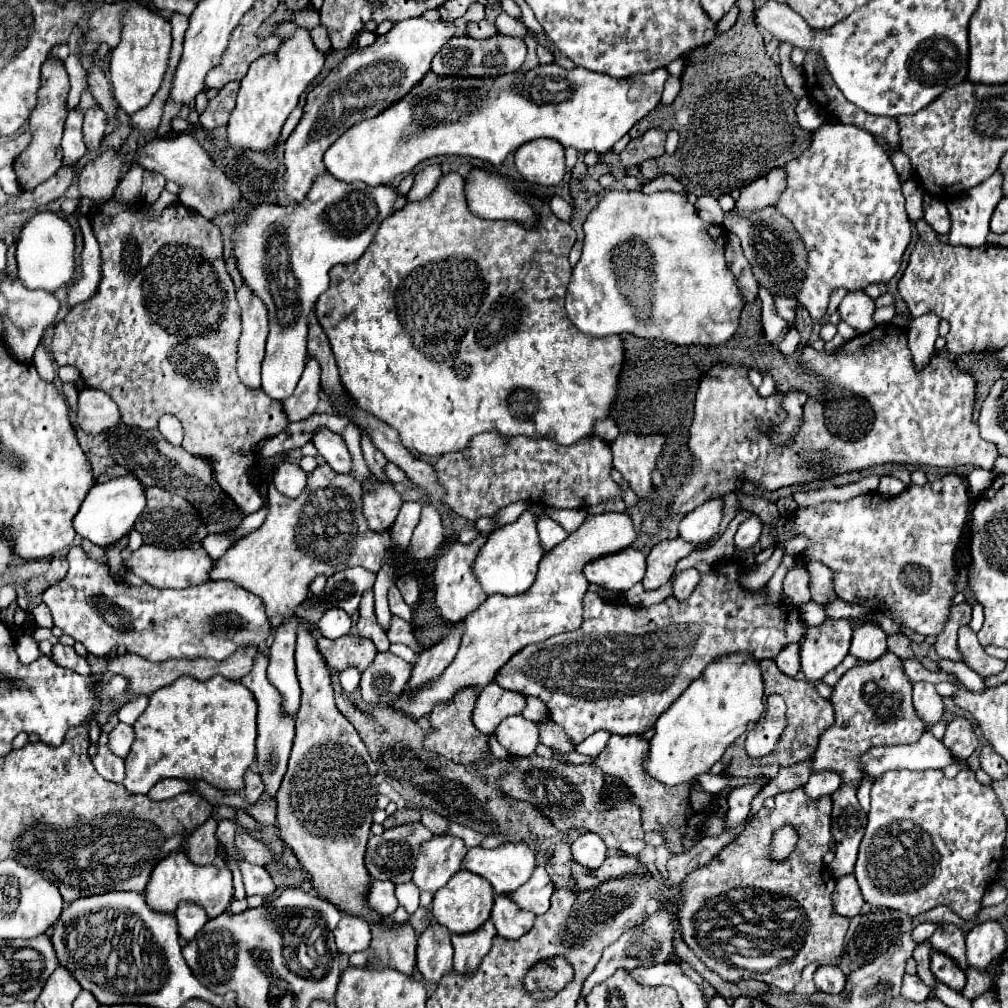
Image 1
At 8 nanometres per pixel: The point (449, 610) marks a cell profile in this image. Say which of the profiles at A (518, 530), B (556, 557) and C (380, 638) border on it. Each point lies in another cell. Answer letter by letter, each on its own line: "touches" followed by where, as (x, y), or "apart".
A: touches (472, 563)
B: touches (476, 609)
C: apart

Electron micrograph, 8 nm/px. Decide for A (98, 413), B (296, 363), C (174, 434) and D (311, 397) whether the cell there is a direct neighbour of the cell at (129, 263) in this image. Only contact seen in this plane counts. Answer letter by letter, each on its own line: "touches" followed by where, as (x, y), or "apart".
A: touches (110, 398)
B: touches (270, 397)
C: touches (178, 420)
D: touches (284, 412)

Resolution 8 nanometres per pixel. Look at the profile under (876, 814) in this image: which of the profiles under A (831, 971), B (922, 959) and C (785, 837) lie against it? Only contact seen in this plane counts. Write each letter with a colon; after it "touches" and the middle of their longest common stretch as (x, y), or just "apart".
A: apart
B: apart
C: apart

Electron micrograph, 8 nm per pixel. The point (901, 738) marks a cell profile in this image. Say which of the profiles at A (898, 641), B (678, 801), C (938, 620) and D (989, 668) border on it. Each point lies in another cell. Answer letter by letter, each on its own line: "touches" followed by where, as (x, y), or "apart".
A: touches (895, 653)
B: apart
C: apart
D: apart

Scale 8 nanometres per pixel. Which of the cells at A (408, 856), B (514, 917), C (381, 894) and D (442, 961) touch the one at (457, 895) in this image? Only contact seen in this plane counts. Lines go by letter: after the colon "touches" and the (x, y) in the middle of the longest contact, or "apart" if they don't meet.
A: apart
B: touches (492, 906)
C: apart
D: touches (443, 925)

